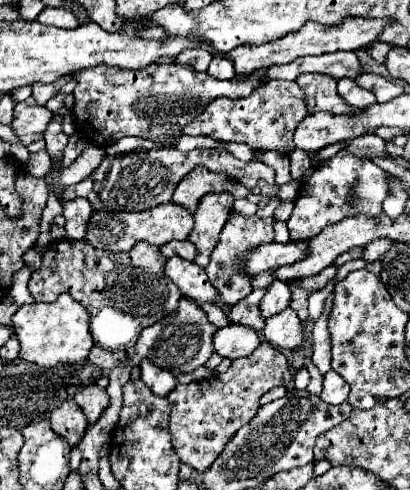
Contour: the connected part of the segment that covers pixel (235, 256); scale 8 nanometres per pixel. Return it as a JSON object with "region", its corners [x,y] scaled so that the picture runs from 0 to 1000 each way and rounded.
{"region":[[[561,437],[544,476],[539,476],[539,488],[529,496],[529,504],[520,508],[520,520],[515,520],[515,533],[510,541],[500,545],[500,557],[515,573],[515,582],[534,594],[534,606],[544,614],[544,622],[573,622],[578,614],[588,614],[593,606],[602,606],[617,586],[612,586],[612,561],[598,561],[588,565],[588,541],[593,529],[598,529],[598,512],[602,508],[617,508],[637,496],[661,496],[666,492],[666,457],[668,443],[637,445],[627,439],[593,441]]]}

